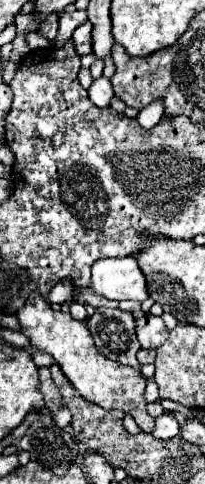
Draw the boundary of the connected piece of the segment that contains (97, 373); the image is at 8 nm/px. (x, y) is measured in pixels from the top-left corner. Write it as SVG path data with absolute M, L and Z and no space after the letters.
M36 291L28 295L24 309L16 311L16 317L20 323L20 333L24 333L30 339L30 347L52 355L54 361L64 371L64 375L74 383L76 391L84 399L98 403L104 409L120 409L124 413L130 413L142 431L146 433L152 431L154 419L146 413L146 399L144 399L146 379L132 367L120 365L100 355L84 321L72 319L70 313L54 311L50 303Z

